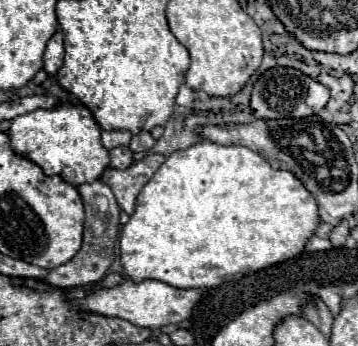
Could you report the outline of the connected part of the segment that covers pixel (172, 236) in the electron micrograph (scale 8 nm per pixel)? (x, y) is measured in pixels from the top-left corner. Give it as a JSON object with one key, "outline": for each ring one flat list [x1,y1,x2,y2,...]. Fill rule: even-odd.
{"outline":[[197,142,185,150,177,150,173,152,169,158,165,158,165,162,159,166,159,170,155,172,155,176,143,186,143,190,137,196,137,204,135,204,135,212,131,214,129,222,123,224,121,228,121,236,119,236,119,248,121,248,121,266,127,274,127,278,131,278,133,282,143,282,147,278,153,280,161,280,173,288,215,288,221,286,229,280,241,278,245,274,263,270,267,266,285,262,289,258,295,258,303,252,305,242,315,234,315,228,319,224,319,216,317,216,317,202,315,198,309,194,309,190,287,170,275,170,271,168,271,164,267,160,263,160,259,154,255,154,253,150,245,148,245,146,219,146,215,142]]}

